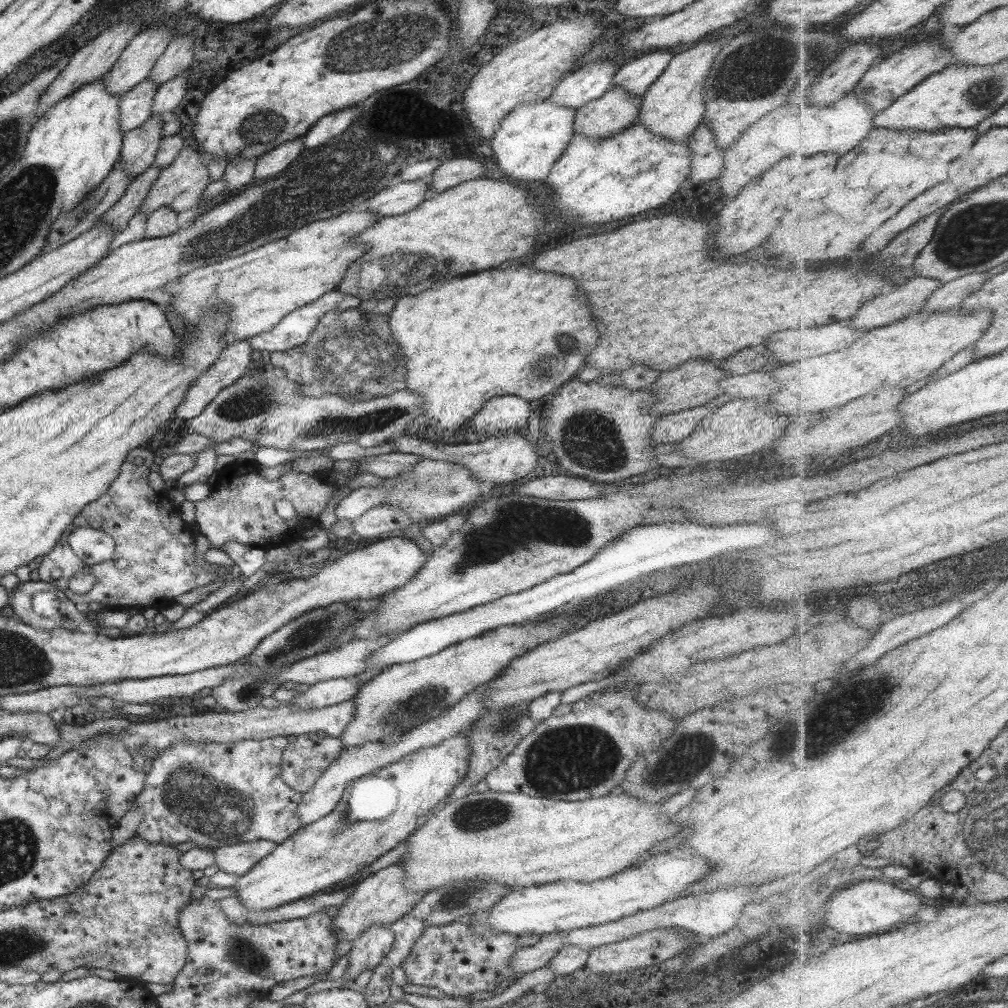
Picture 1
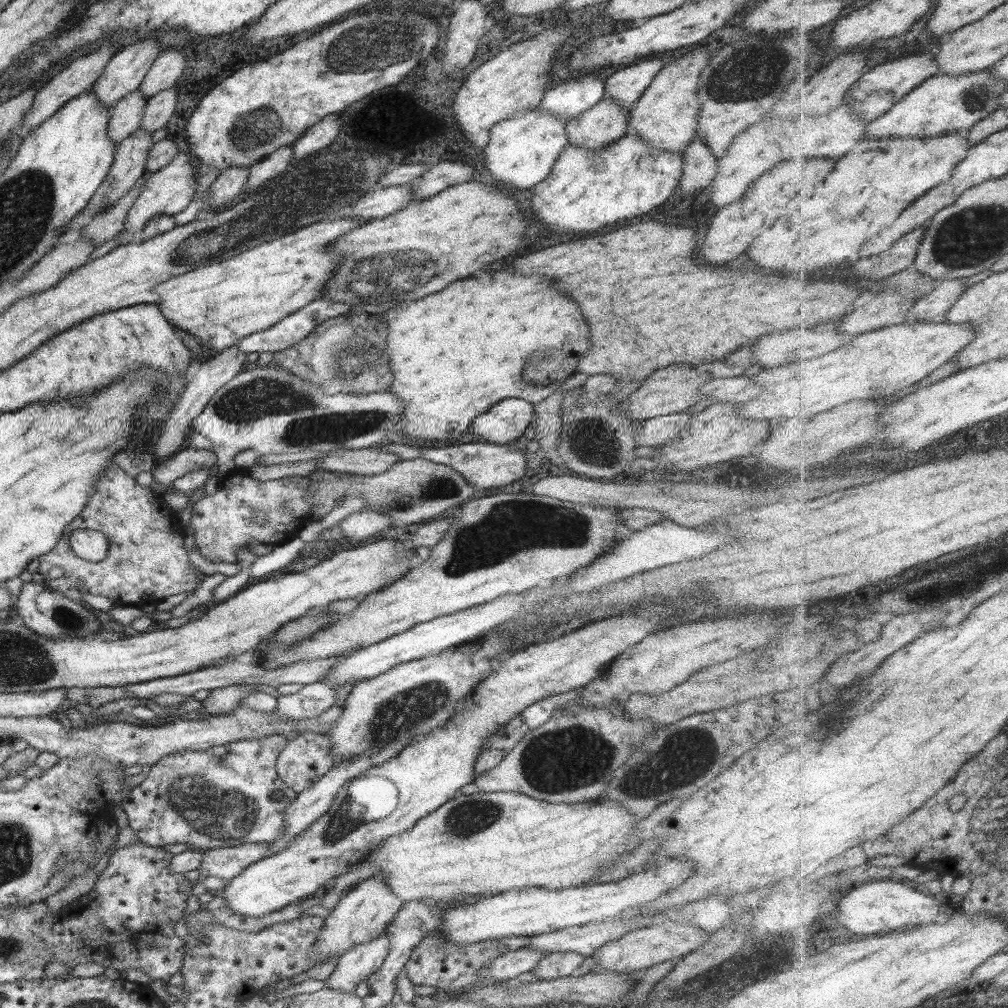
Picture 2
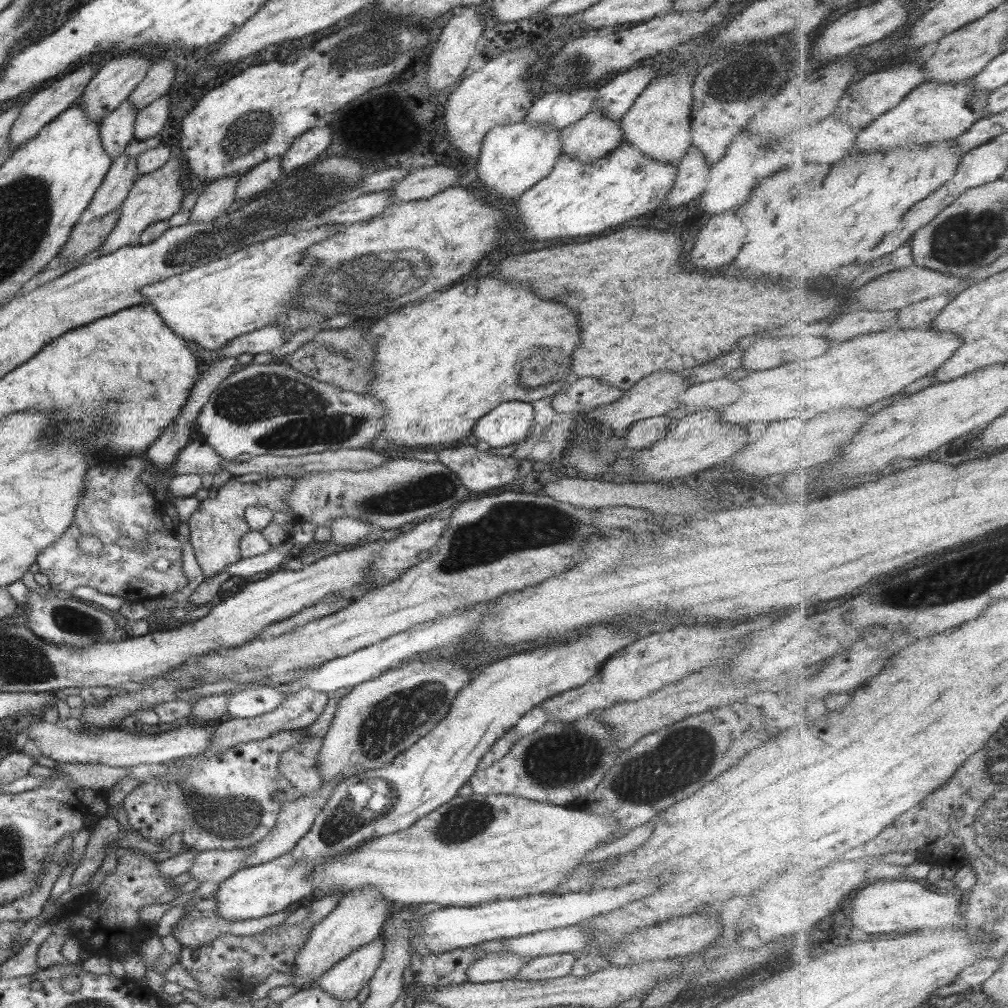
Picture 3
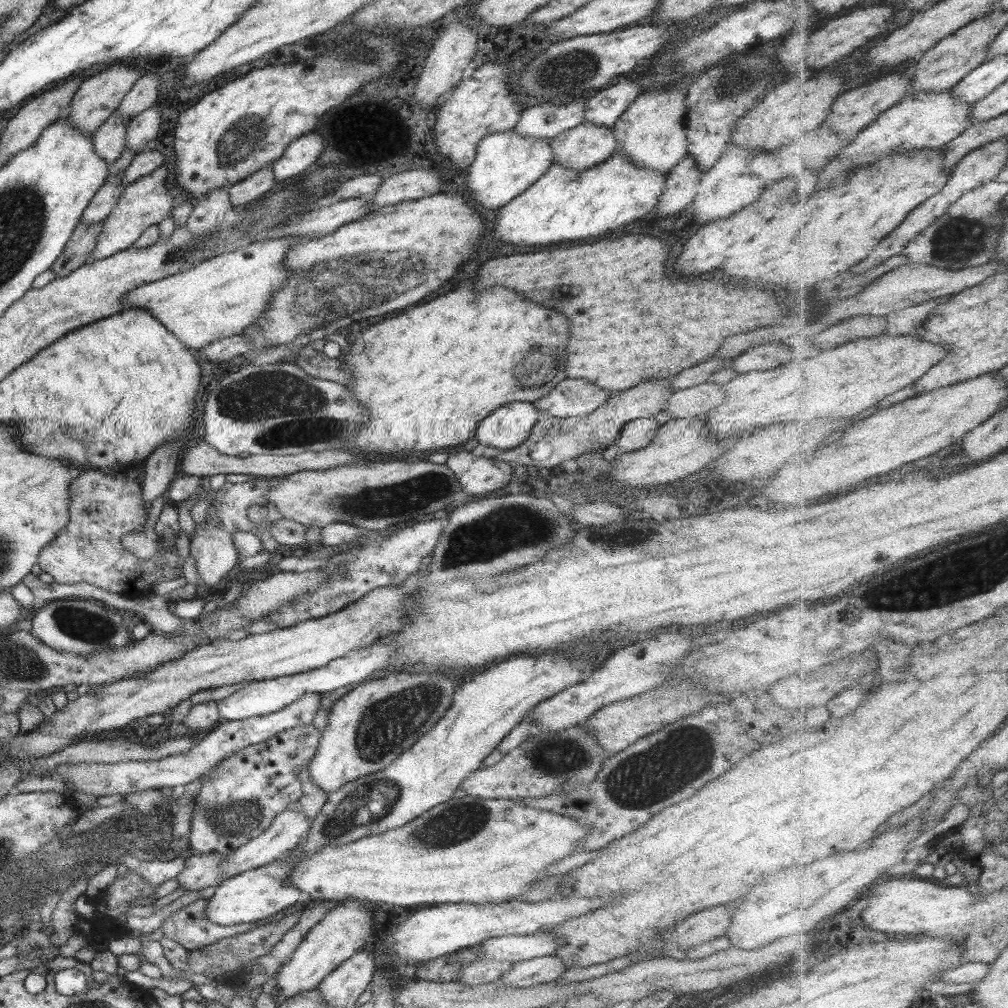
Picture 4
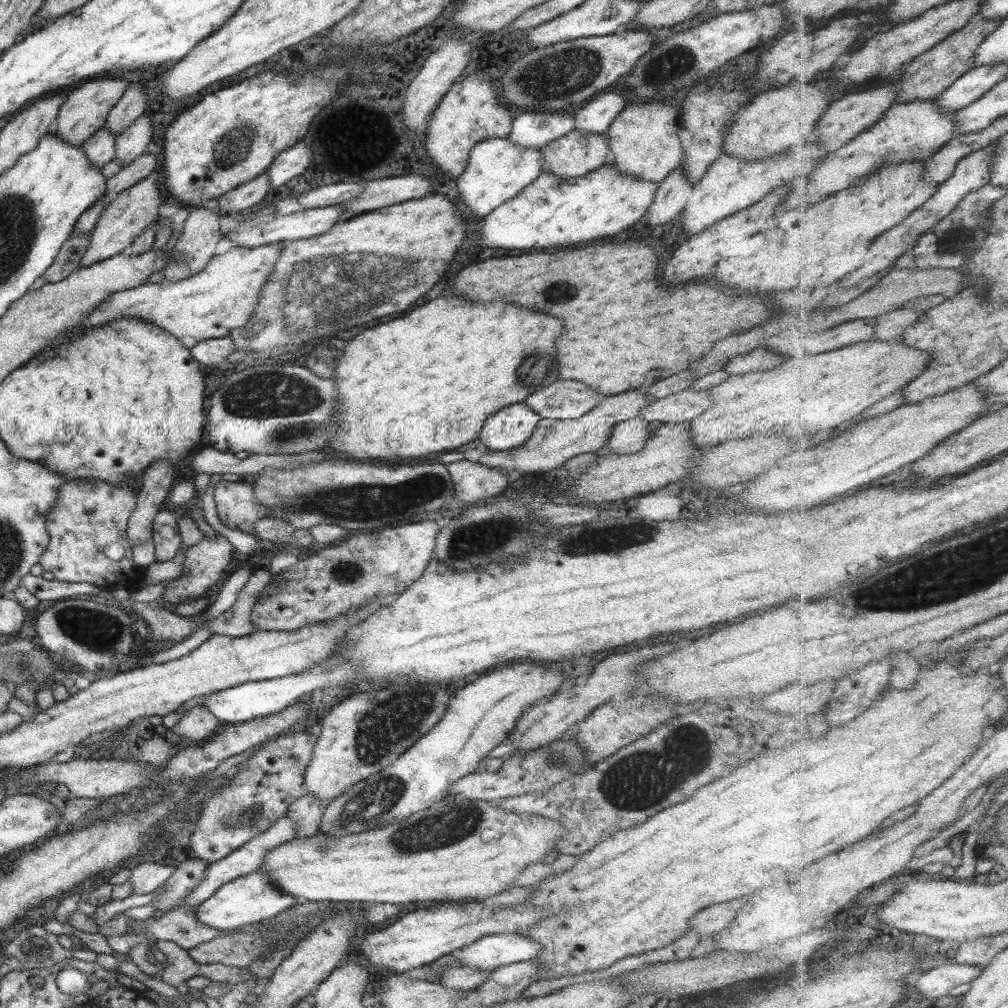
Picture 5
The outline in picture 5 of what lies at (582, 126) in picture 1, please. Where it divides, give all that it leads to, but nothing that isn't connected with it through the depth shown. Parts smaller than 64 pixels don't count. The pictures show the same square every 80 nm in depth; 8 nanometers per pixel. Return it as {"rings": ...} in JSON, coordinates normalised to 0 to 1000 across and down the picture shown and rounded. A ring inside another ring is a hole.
{"rings":[[[568,128],[566,131],[544,141],[537,148],[538,169],[545,170],[549,175],[563,176],[578,175],[605,160],[605,149],[600,133],[592,133]]]}

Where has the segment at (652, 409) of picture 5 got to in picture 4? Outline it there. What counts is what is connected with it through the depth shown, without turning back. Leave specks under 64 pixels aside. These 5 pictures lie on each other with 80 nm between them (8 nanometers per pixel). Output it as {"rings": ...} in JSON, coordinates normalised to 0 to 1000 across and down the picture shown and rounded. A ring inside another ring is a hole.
{"rings":[[[698,380],[671,387],[663,393],[663,398],[655,408],[664,409],[668,416],[699,412],[713,403],[720,394],[715,381]]]}

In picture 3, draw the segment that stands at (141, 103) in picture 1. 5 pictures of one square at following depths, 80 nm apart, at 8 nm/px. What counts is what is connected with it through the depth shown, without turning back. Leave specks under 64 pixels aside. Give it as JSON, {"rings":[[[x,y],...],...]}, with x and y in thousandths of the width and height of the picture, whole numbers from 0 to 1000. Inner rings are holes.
{"rings":[[[124,98],[112,111],[98,120],[98,135],[104,151],[112,157],[133,137],[134,116],[138,109]]]}

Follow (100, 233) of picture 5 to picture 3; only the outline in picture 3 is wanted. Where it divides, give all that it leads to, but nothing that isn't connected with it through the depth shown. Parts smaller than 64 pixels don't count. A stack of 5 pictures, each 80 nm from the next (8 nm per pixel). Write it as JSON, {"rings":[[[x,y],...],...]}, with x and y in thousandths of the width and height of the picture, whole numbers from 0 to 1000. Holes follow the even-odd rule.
{"rings":[[[169,156],[168,159],[160,167],[155,167],[152,171],[144,174],[138,174],[128,188],[124,199],[118,206],[118,217],[114,220],[114,225],[110,227],[110,231],[106,232],[106,237],[102,239],[102,247],[99,253],[110,252],[117,246],[128,243],[135,243],[138,232],[151,222],[158,218],[166,219],[172,212],[178,209],[180,199],[184,194],[180,188],[180,181],[178,177],[182,175],[183,163],[181,158]]]}

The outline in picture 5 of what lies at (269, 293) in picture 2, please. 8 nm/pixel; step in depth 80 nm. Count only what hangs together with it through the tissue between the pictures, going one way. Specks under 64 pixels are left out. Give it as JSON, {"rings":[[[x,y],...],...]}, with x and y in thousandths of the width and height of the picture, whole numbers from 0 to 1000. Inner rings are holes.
{"rings":[[[270,241],[249,246],[234,244],[219,254],[209,255],[205,264],[199,266],[199,270],[188,276],[175,279],[162,277],[157,281],[144,281],[120,290],[112,290],[98,306],[83,315],[80,322],[64,328],[41,348],[57,345],[66,337],[78,335],[87,325],[98,325],[119,313],[142,316],[146,321],[160,325],[187,346],[207,335],[225,334],[229,327],[240,325],[247,317],[278,248],[282,249],[282,242]]]}

